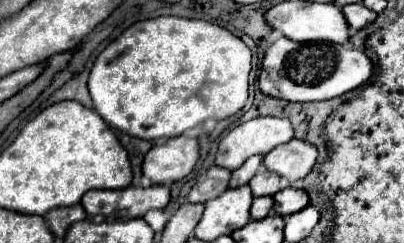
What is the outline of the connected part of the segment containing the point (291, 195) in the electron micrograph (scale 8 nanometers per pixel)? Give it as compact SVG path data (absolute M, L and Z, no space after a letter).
M286 187L274 195L274 209L276 209L276 213L280 213L284 217L284 215L300 211L302 207L308 205L308 201L310 199L308 199L308 193L304 189Z

